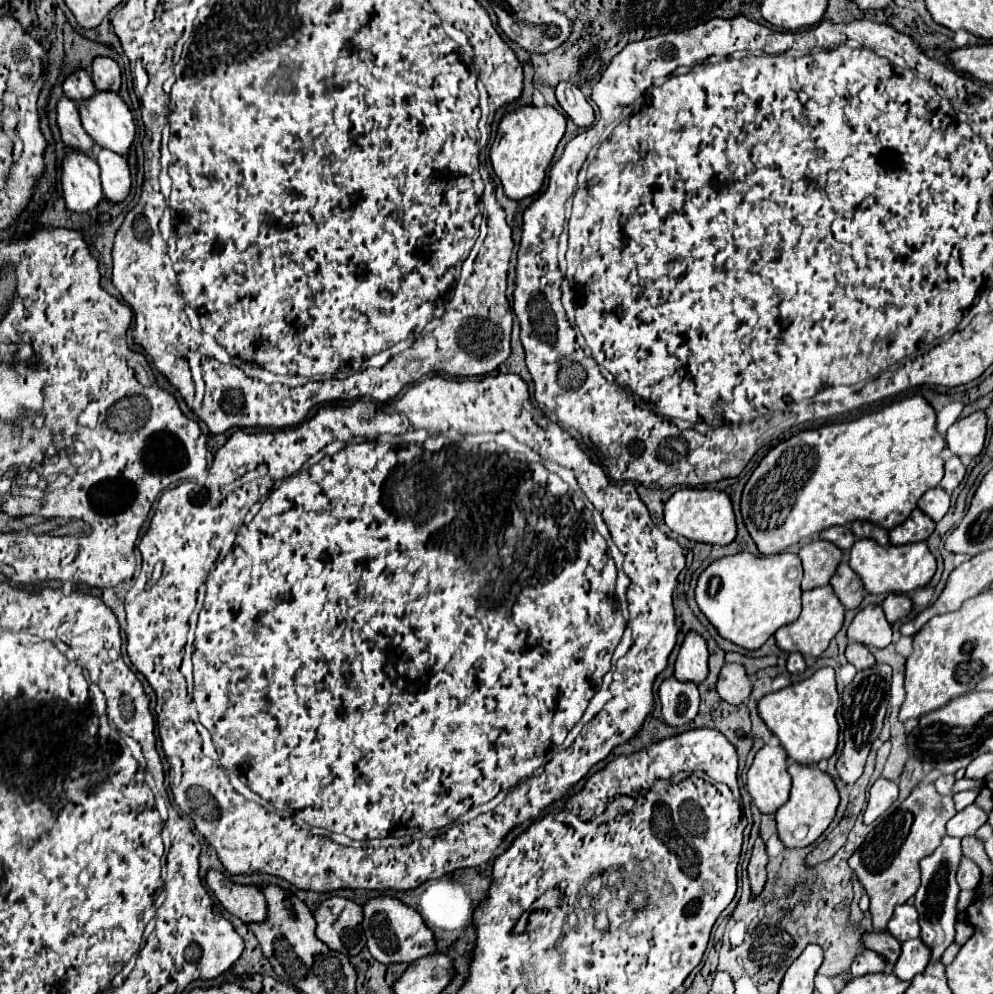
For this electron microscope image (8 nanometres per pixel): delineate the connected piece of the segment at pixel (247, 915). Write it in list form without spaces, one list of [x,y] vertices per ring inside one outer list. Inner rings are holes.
[[[219,871],[207,873],[207,885],[221,901],[221,905],[243,923],[267,921],[267,901],[257,887],[235,885]]]

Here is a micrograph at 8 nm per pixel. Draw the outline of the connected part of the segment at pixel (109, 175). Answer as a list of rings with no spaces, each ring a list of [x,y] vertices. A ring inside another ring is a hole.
[[[99,149],[97,163],[101,167],[103,193],[109,203],[121,203],[131,191],[131,173],[125,157],[115,157],[109,149]]]

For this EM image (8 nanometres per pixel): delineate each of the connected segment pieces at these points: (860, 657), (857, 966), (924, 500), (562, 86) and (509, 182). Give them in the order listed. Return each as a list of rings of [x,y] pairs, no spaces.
[[[849,643],[847,649],[845,649],[845,657],[847,657],[847,661],[853,663],[859,671],[875,665],[873,653],[871,653],[865,645],[861,645],[861,643]]]
[[[863,949],[851,963],[851,975],[859,977],[859,975],[869,975],[869,973],[879,973],[885,969],[885,961],[883,957],[875,955],[875,951]]]
[[[933,487],[927,493],[921,495],[921,499],[917,501],[917,507],[929,515],[933,521],[941,521],[945,517],[945,513],[949,511],[949,495],[941,489],[941,487]]]
[[[561,81],[555,89],[557,93],[557,101],[561,105],[561,109],[571,117],[571,121],[577,127],[591,127],[595,115],[593,115],[593,107],[589,105],[589,101],[585,99],[585,95],[581,93],[581,89],[575,83],[569,81]]]
[[[519,107],[503,117],[497,129],[497,137],[491,145],[491,165],[501,181],[505,195],[521,201],[535,195],[543,187],[545,173],[553,161],[555,149],[565,135],[565,117],[553,107]]]

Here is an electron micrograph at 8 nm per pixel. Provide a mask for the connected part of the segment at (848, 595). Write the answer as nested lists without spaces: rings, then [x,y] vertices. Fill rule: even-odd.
[[[841,561],[841,565],[837,567],[835,575],[831,577],[831,587],[839,595],[839,601],[845,605],[845,609],[859,607],[863,599],[863,583],[847,561]]]

